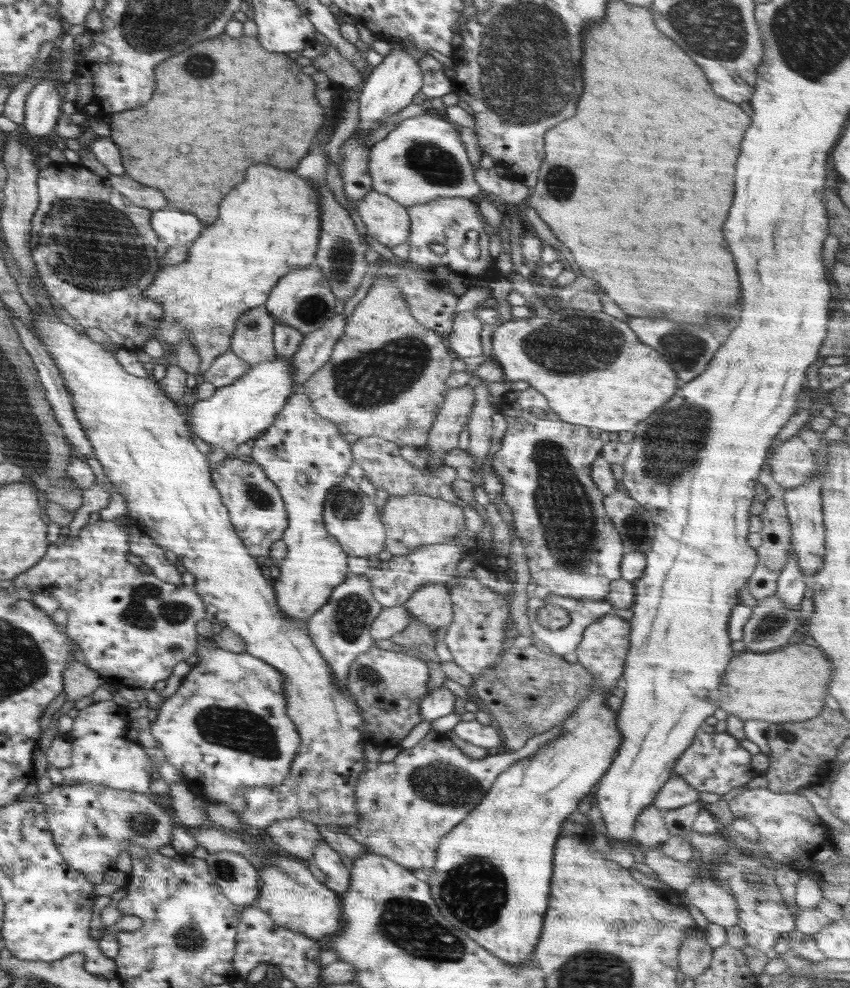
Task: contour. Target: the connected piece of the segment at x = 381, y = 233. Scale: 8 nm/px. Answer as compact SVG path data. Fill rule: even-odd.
M370 190L356 209L372 240L391 249L407 242L410 232L407 207L386 194Z

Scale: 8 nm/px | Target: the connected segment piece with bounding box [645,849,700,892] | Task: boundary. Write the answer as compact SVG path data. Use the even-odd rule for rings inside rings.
M659 849L647 850L645 855L645 863L666 885L678 892L685 892L700 876L689 865L665 856Z

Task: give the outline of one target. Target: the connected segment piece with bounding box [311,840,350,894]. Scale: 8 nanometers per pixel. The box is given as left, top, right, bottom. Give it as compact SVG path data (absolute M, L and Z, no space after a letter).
M323 840L313 849L311 862L326 875L324 885L337 894L347 892L349 888L350 874L340 860L341 854L333 850Z

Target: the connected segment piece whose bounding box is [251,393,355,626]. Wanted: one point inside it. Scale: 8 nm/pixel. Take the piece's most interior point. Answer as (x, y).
(303, 454)

